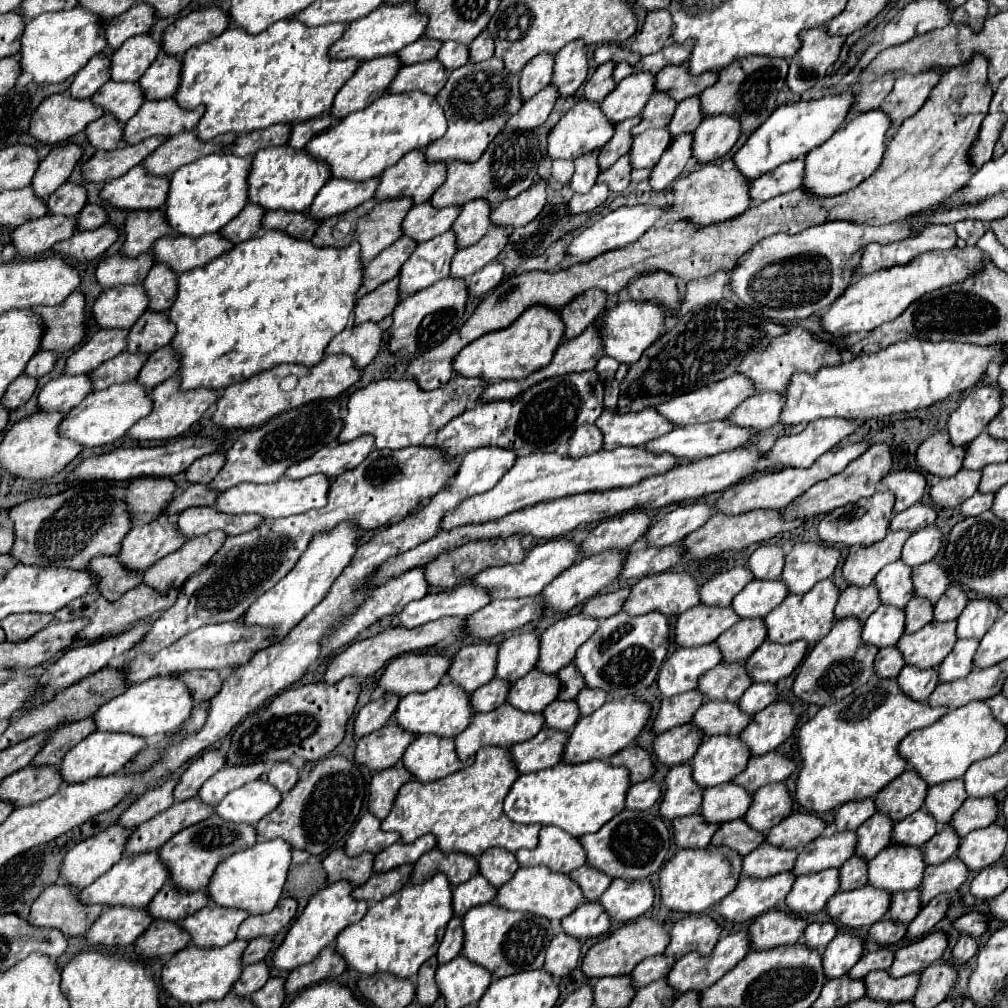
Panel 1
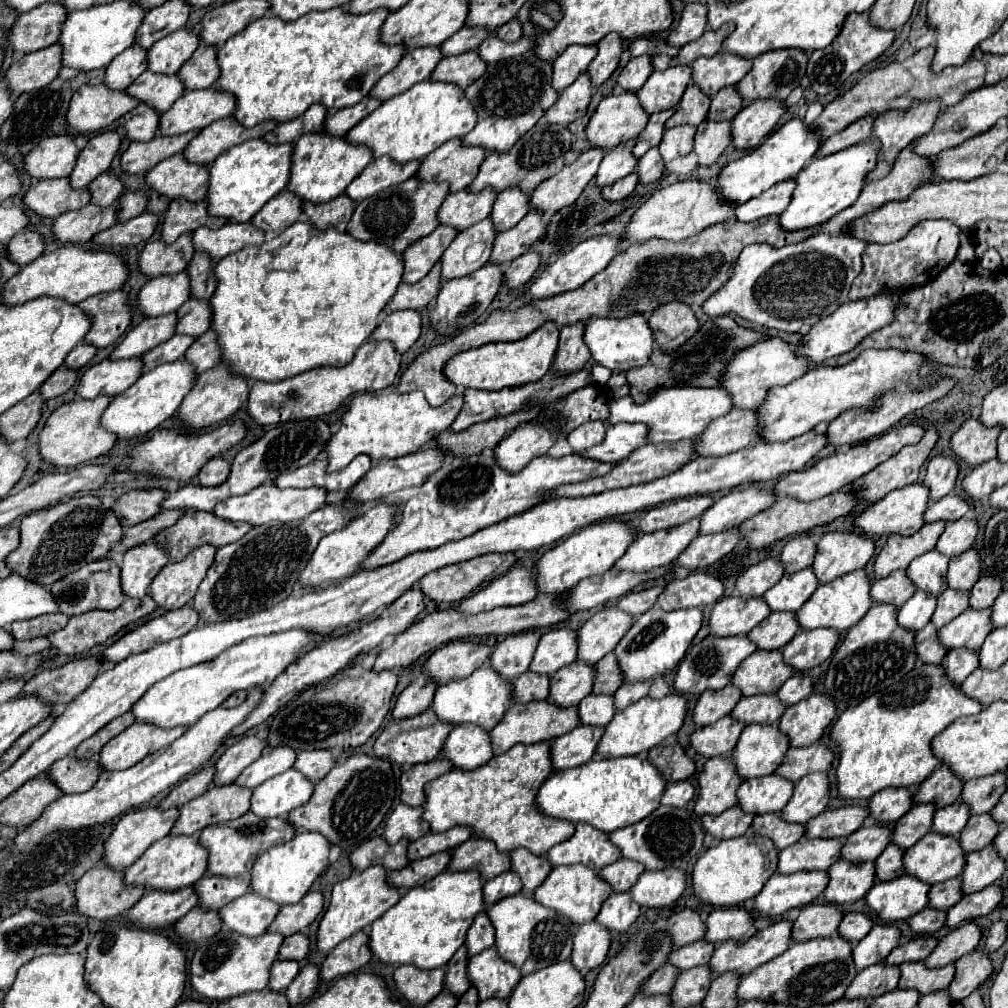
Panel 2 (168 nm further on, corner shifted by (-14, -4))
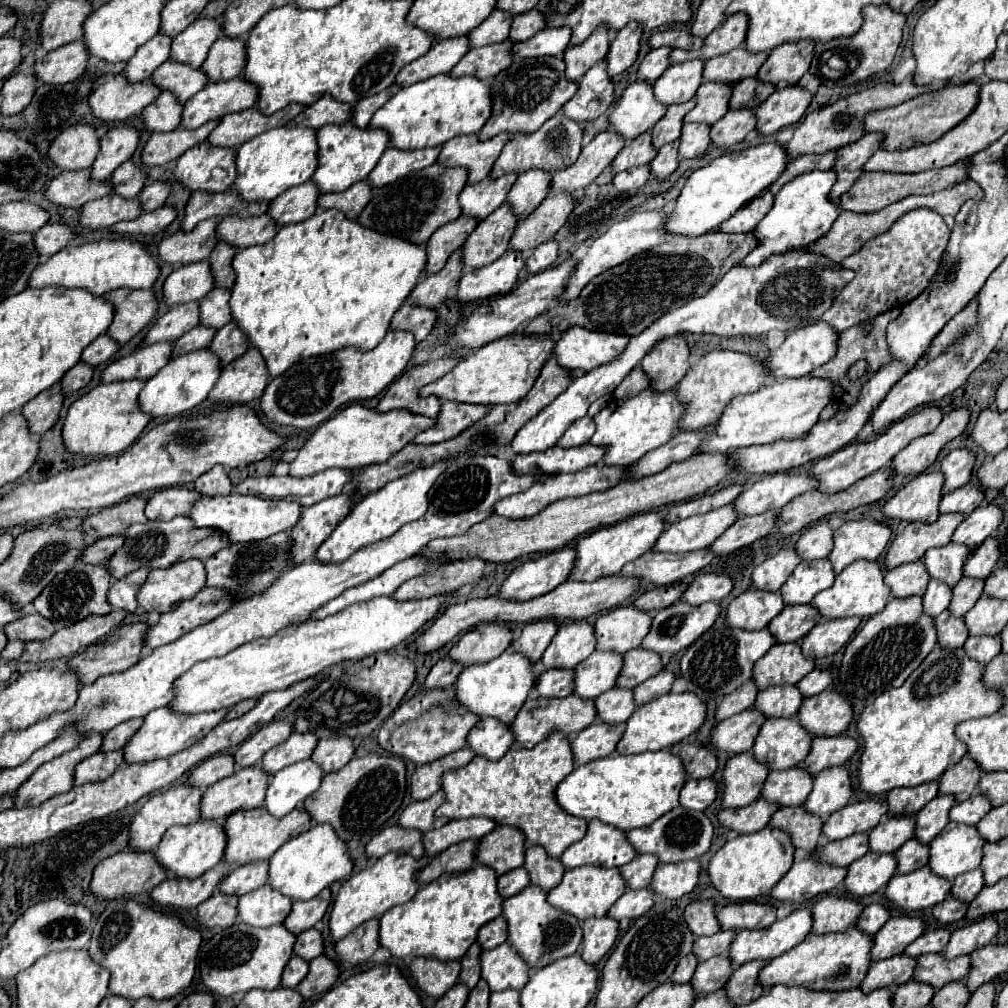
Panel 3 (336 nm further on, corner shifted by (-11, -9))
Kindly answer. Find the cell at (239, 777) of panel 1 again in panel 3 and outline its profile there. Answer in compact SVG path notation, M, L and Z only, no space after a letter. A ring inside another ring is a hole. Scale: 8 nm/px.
M292 733L284 743L272 747L260 767L268 773L268 775L274 775L278 773L280 769L292 765L292 763L298 763L298 761L304 761L304 759L310 759L312 751L316 749L316 735L312 733Z

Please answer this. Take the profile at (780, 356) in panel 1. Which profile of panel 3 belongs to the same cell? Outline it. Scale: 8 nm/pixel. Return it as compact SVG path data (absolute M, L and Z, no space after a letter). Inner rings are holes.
M710 351L704 355L696 365L688 369L684 379L676 387L676 399L686 407L686 413L680 417L678 429L680 431L696 431L700 427L706 427L708 423L714 423L722 413L722 409L728 405L728 401L736 395L754 393L758 387L762 387L770 379L768 369L762 361L754 361L750 355L736 353L736 351Z

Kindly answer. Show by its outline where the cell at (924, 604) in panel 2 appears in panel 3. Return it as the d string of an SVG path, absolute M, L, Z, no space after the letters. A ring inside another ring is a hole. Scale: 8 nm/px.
M932 579L922 599L924 599L924 613L930 617L936 617L948 609L948 603L952 599L952 587Z

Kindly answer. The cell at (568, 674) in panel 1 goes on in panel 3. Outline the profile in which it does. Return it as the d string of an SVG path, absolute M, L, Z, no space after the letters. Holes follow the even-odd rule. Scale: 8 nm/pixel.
M632 649L624 655L624 667L618 677L616 687L636 687L644 683L646 679L654 677L664 669L662 657L656 655L654 651L644 651L644 649Z

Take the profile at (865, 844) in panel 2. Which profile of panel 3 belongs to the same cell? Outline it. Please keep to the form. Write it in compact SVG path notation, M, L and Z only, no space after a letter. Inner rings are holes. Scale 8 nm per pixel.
M896 815L878 823L870 831L870 851L874 853L894 853L914 835L914 817Z

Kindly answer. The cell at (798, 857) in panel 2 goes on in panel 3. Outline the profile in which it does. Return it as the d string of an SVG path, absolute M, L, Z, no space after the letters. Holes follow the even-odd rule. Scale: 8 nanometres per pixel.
M856 833L856 835L850 835L846 839L832 841L828 845L822 845L822 847L818 845L816 847L816 853L820 855L820 859L824 863L842 865L842 867L846 867L848 863L860 859L868 851L870 851L870 847L868 847L868 833Z

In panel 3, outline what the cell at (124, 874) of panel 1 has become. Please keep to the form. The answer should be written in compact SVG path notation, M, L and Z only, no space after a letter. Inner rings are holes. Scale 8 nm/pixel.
M196 821L192 825L172 825L156 847L156 857L162 867L174 877L200 877L224 857L224 821Z

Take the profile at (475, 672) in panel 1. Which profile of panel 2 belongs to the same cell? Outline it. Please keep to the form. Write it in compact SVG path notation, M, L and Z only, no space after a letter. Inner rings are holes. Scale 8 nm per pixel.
M523 632L523 634L507 636L503 642L499 642L493 648L489 656L489 668L493 668L505 680L513 680L521 676L529 668L537 640L539 640L539 632Z

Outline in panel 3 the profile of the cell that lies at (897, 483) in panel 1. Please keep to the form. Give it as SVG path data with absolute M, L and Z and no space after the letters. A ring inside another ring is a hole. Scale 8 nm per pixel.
M954 449L942 459L940 471L944 471L946 481L942 493L950 493L958 487L964 487L974 471L976 465L976 455L970 449Z

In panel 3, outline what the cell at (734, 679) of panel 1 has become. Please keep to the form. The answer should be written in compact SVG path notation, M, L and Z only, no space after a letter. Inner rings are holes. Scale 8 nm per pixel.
M778 643L754 665L754 681L760 689L772 685L796 685L810 671L814 671L816 661L800 653L800 643Z

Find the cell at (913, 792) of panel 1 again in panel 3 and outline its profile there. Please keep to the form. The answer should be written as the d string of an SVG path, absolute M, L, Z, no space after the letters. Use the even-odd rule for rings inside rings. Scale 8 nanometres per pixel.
M964 757L956 765L948 767L946 773L940 779L940 795L956 795L958 801L970 799L978 791L978 781L980 781L982 769L972 757Z

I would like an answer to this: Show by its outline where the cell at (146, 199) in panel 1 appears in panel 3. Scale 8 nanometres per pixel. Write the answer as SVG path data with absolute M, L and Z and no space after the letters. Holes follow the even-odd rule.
M198 143L178 159L174 177L192 191L226 191L236 179L236 149Z

